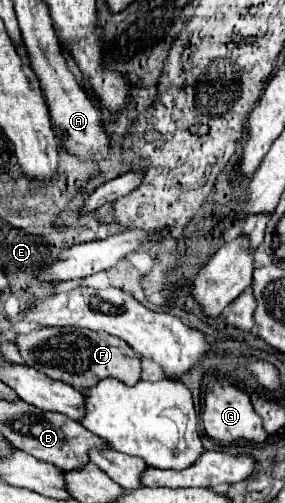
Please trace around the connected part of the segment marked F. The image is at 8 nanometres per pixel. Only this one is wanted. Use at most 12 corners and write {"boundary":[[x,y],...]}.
{"boundary":[[76,327],[18,335],[28,367],[80,391],[140,381],[126,341]]}

